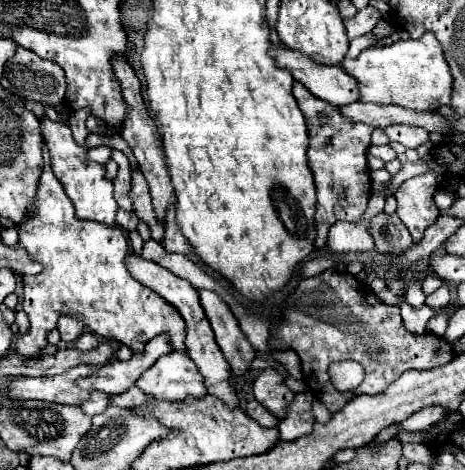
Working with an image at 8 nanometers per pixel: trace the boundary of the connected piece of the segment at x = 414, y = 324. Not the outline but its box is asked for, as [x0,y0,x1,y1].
[397,296,447,334]

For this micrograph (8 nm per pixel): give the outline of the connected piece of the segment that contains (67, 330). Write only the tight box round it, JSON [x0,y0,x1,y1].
[57,318,83,342]

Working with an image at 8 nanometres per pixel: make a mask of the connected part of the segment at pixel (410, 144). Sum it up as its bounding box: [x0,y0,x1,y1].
[385,126,429,148]

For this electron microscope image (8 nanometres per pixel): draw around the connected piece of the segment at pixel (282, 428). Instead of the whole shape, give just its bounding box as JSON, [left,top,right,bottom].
[279,392,315,442]

